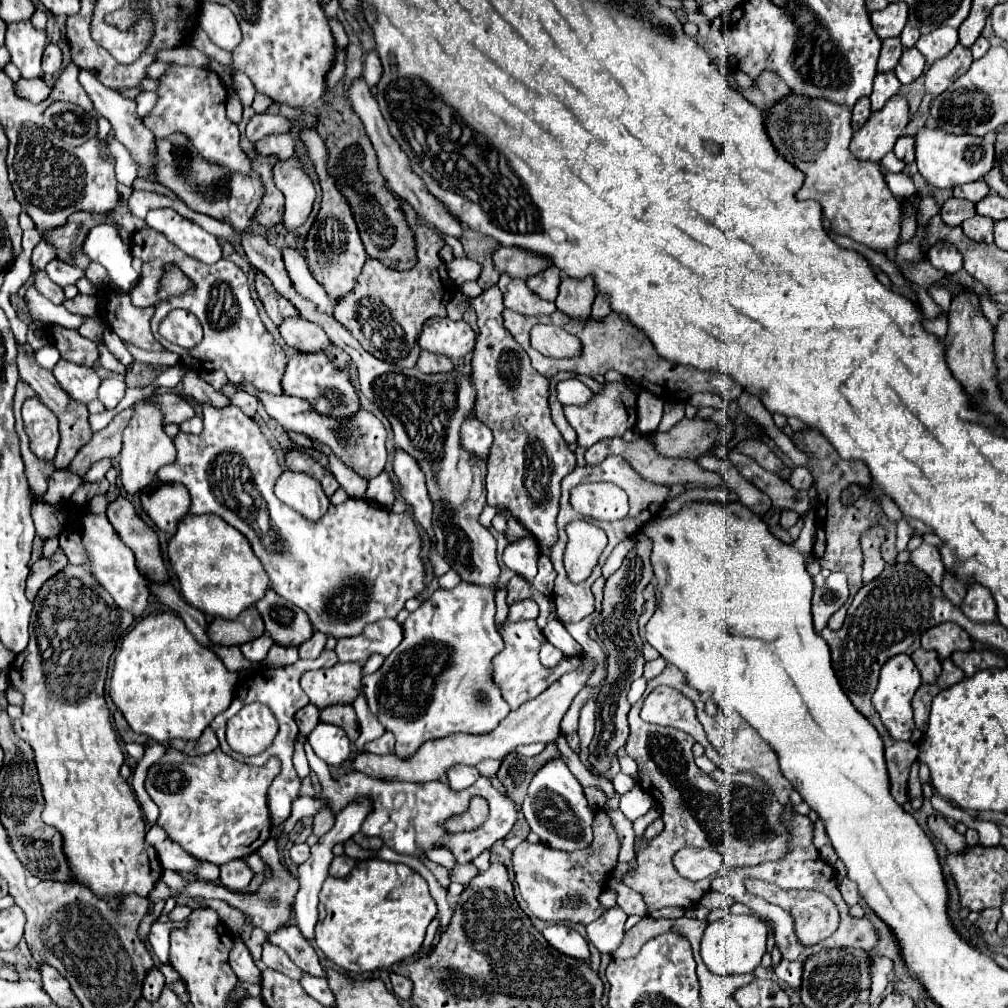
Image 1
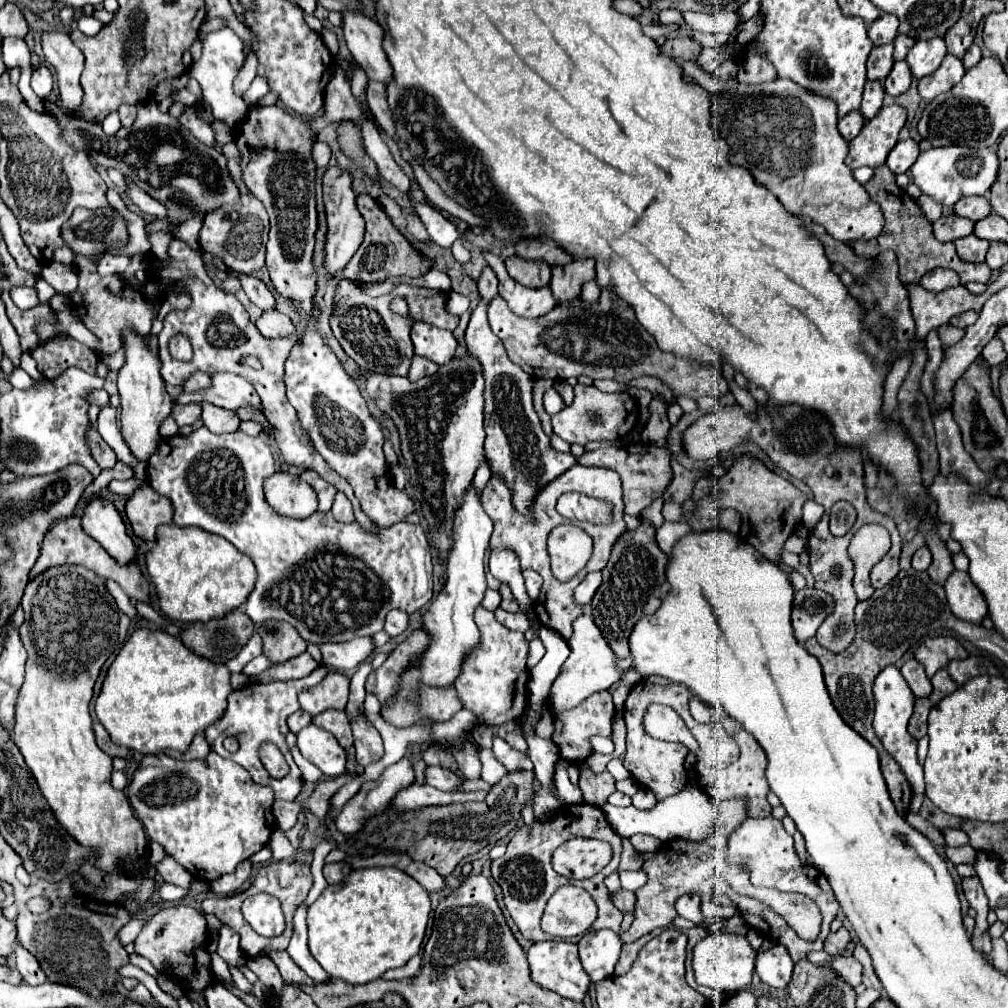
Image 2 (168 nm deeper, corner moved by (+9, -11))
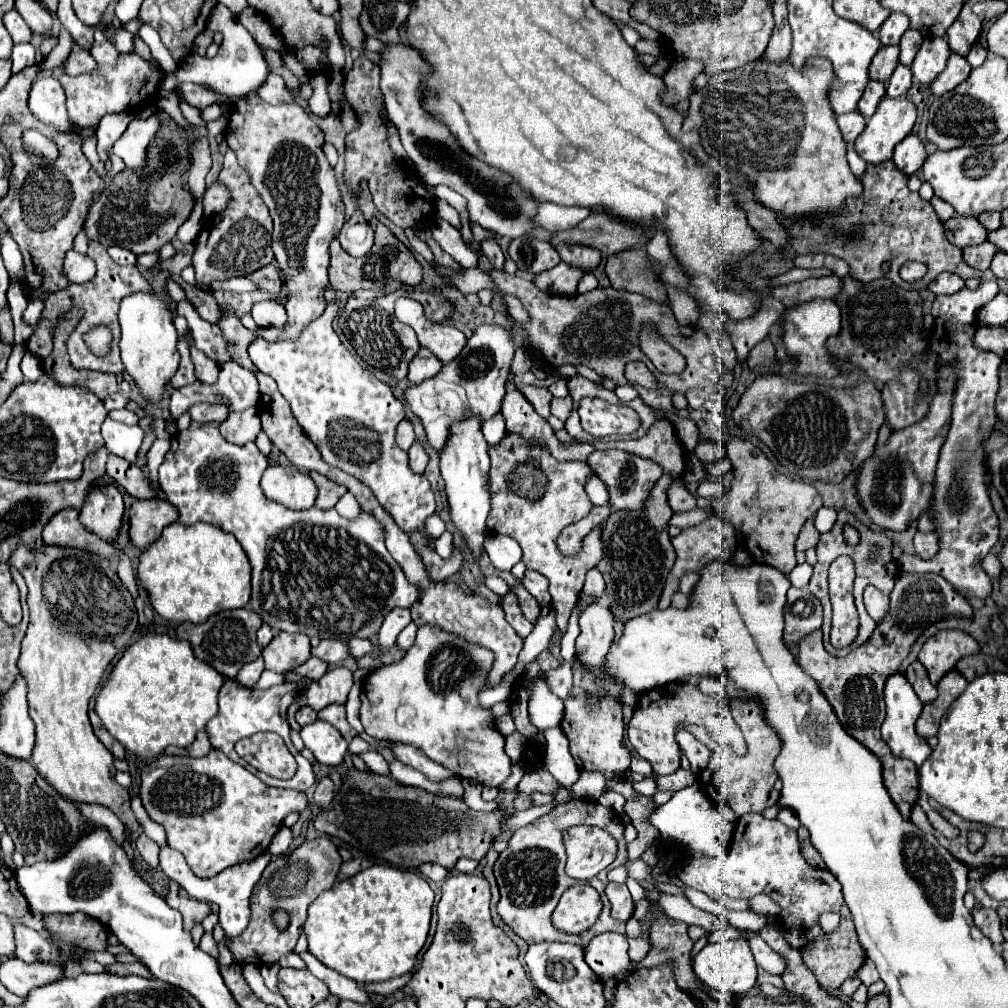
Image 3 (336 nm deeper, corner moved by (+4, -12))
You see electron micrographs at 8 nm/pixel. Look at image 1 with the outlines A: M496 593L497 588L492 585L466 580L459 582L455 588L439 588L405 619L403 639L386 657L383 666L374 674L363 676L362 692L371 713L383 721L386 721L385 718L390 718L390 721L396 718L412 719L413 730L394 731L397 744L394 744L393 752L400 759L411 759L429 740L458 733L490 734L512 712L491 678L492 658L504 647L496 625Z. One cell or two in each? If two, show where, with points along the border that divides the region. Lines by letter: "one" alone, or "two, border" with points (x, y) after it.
A: one

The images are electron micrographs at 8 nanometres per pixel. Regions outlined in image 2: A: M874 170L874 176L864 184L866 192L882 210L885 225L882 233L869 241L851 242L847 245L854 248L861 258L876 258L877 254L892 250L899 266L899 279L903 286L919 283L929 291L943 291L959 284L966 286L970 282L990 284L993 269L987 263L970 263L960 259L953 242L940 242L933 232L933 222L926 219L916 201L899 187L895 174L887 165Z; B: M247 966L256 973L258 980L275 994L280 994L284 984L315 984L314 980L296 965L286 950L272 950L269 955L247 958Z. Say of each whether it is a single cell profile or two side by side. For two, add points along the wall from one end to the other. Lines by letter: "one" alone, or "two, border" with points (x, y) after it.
A: two, border (919, 282), (919, 279), (928, 270), (941, 266), (952, 269), (956, 273), (959, 283)
B: two, border (269, 955), (269, 958), (277, 966), (278, 974), (285, 983)

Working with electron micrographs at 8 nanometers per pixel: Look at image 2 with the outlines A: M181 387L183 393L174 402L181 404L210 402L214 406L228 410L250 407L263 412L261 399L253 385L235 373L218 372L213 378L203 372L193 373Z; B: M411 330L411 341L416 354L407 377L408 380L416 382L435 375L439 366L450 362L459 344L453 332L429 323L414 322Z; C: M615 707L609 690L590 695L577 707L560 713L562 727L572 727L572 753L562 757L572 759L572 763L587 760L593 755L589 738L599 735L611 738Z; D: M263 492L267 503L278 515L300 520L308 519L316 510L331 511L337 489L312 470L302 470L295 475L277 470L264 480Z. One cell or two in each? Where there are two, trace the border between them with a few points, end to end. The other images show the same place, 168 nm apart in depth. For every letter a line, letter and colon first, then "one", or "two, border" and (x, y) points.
A: two, border (211, 378), (208, 387), (197, 391), (183, 392)
B: two, border (416, 354), (432, 360), (438, 366)
C: one
D: two, border (297, 475), (315, 493), (317, 509)

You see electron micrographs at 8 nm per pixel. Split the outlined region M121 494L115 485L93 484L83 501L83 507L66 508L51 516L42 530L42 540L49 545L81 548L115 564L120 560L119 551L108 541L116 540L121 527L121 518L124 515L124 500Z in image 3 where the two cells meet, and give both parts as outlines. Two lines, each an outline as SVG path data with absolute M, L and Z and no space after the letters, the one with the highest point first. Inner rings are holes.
M93 484L83 507L78 509L79 521L102 540L115 541L124 511L122 493L115 485Z
M66 508L51 516L42 530L42 540L49 545L81 548L109 560L112 564L120 560L116 548L81 524L76 508Z

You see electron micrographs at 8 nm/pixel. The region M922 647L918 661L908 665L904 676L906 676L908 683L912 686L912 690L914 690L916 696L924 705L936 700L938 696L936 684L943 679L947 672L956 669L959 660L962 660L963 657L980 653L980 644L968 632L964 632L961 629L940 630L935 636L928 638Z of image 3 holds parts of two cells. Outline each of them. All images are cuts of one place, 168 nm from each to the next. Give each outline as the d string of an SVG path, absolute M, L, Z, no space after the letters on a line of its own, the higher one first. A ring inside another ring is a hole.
M961 629L940 630L928 638L922 647L918 662L927 669L933 685L938 684L947 672L956 669L963 657L980 653L980 644Z
M918 661L909 664L904 676L912 686L916 696L918 696L921 703L928 704L932 700L936 700L938 696L938 690L936 685L933 685L929 679L927 669Z

